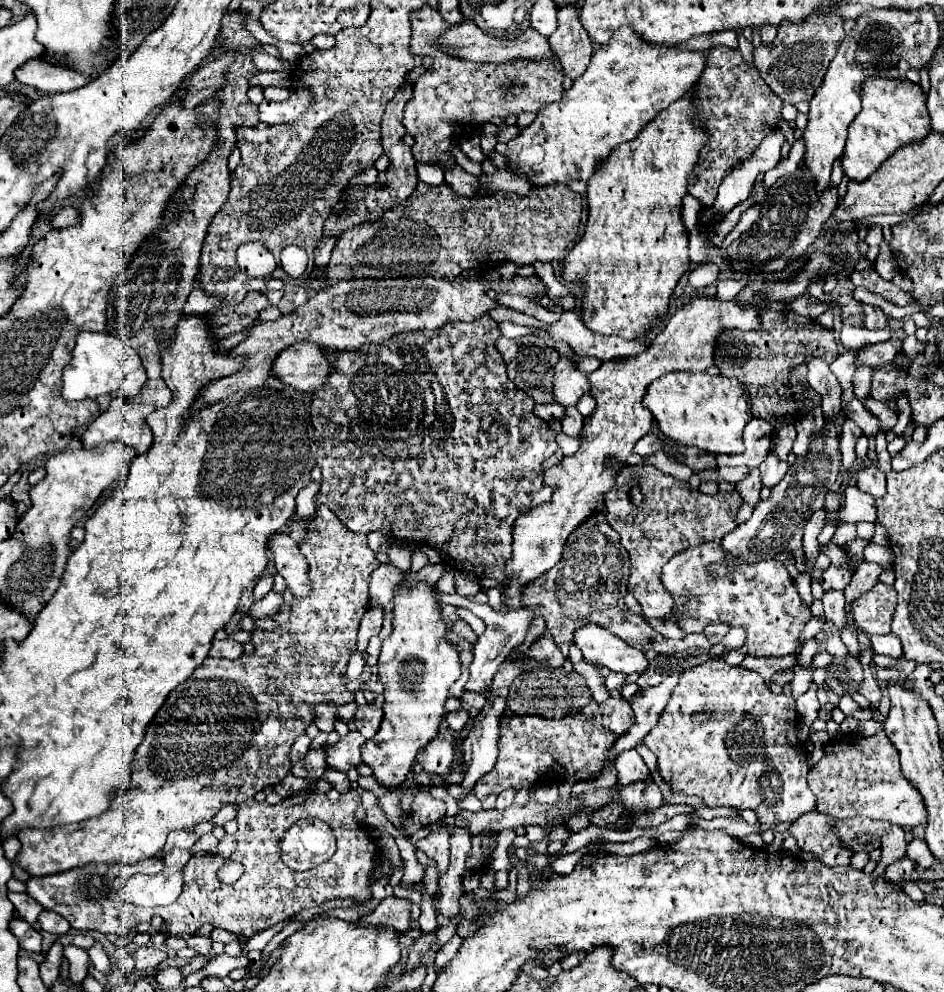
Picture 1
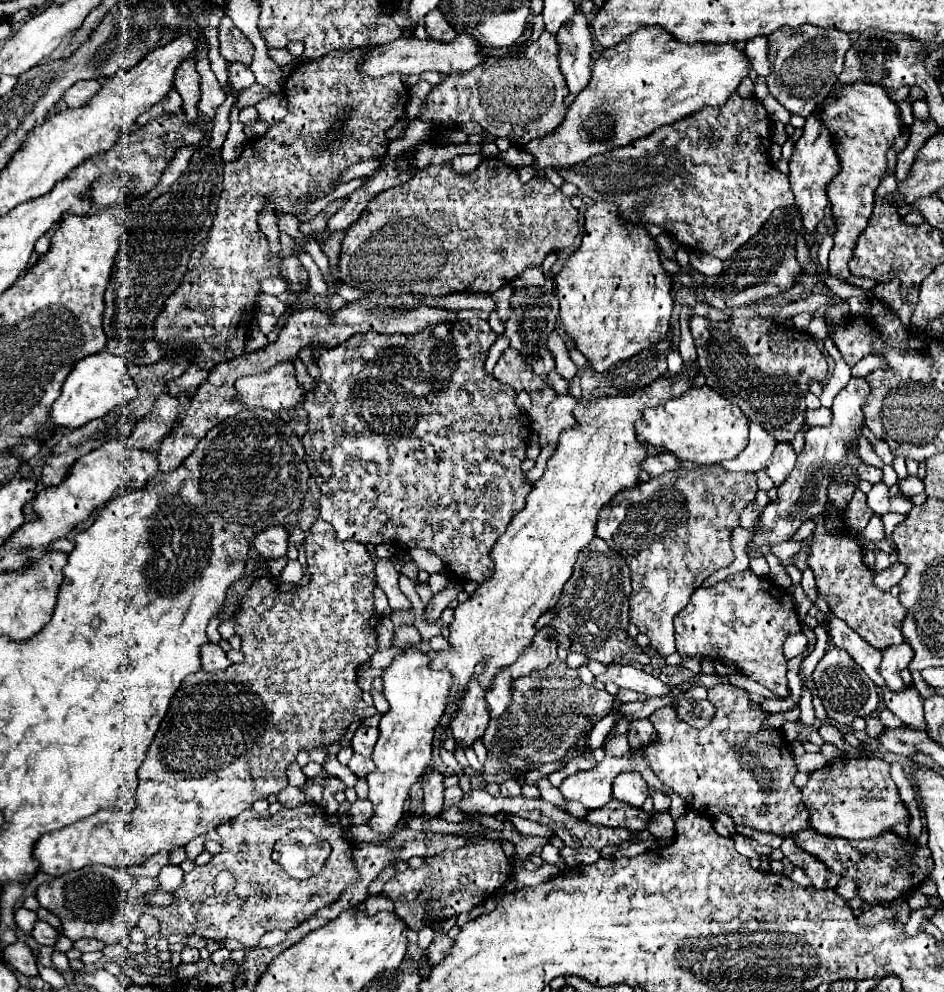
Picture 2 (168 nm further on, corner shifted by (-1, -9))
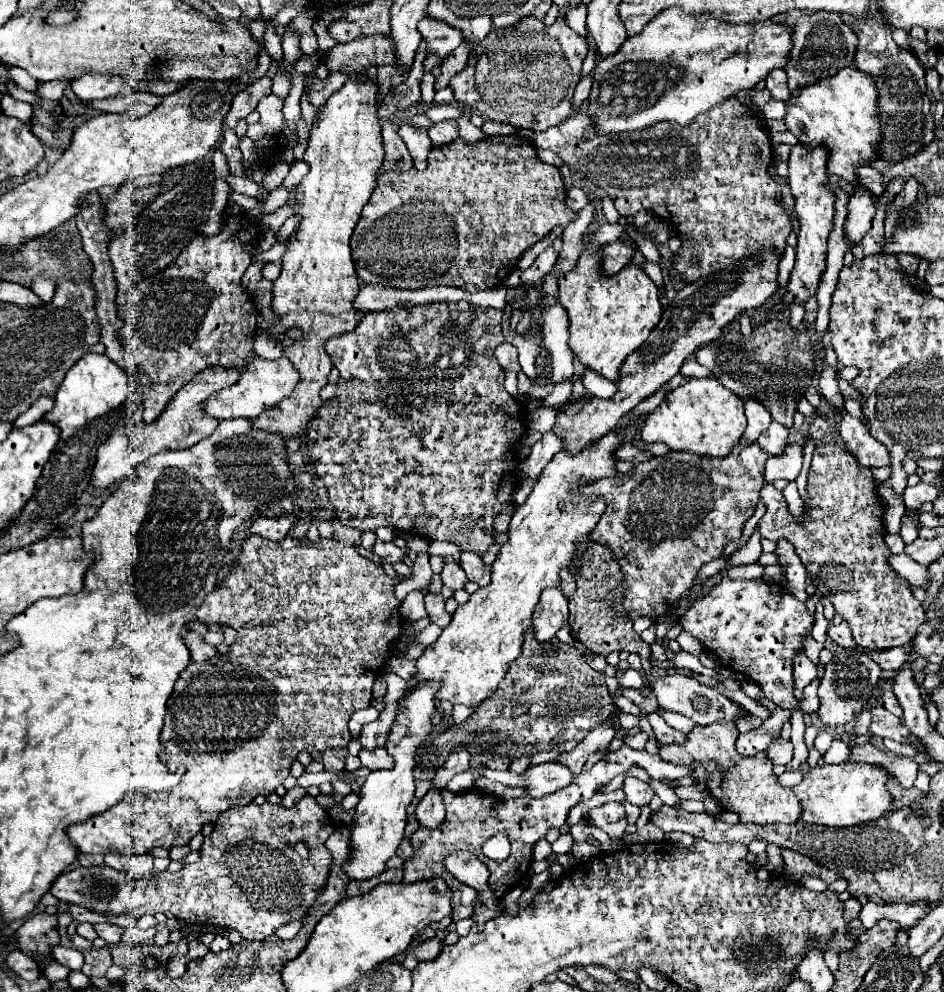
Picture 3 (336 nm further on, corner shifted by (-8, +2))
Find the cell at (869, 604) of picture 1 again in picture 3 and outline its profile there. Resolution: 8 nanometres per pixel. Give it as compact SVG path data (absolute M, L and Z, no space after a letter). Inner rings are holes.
M818 445L812 457L812 469L808 473L808 493L812 497L808 519L792 519L782 493L774 485L766 483L760 493L766 513L758 523L758 531L764 539L778 541L780 537L784 537L794 543L796 555L802 559L814 585L832 601L836 613L840 613L844 621L848 621L856 645L868 649L892 649L912 641L918 627L924 623L924 609L916 601L910 583L898 577L888 565L890 551L884 545L884 509L878 501L874 487L876 485L870 469L860 465L856 457L852 457L852 453L848 453L840 445Z

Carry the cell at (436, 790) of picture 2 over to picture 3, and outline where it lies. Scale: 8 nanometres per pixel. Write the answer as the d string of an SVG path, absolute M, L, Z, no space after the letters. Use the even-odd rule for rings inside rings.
M432 789L424 795L424 799L416 805L416 819L420 821L422 827L434 829L438 827L446 817L444 811L444 801L440 793L432 793Z

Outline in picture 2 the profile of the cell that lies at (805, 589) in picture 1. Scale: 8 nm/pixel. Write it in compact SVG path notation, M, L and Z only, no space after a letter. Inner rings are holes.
M803 632L799 634L791 634L785 644L783 644L783 654L785 654L785 660L791 660L799 654L805 652L805 646L807 646L807 636Z

